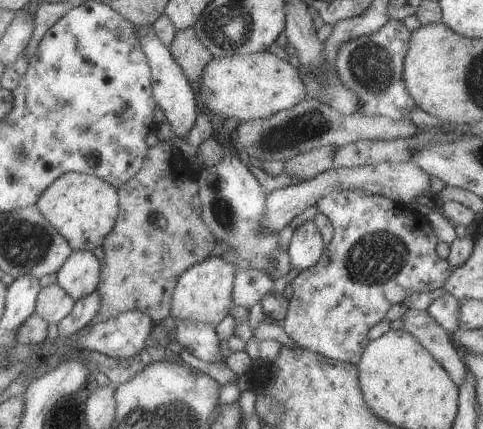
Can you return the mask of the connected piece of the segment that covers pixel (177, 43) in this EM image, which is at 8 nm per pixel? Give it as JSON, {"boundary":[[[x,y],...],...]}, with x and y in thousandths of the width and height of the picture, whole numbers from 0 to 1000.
{"boundary":[[[400,61],[366,70],[350,112],[385,179],[400,196],[410,196],[422,156],[431,152],[441,128],[414,100]]]}

